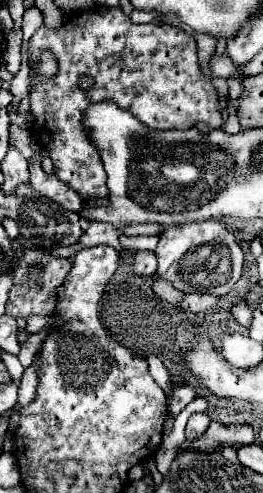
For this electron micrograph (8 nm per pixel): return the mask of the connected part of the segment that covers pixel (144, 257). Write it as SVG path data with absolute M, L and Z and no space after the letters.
M138 251L134 255L134 273L142 277L152 277L156 273L156 257L152 251Z

